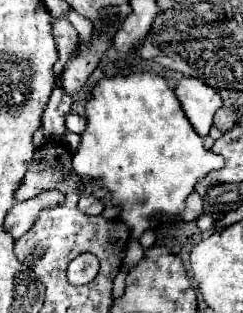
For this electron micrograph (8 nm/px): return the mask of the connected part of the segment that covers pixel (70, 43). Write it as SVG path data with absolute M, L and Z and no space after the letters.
M59 18L59 20L53 20L53 38L55 38L55 44L57 44L57 50L59 50L59 60L55 64L55 72L57 72L57 82L61 80L61 72L63 72L63 66L65 62L69 60L69 56L77 50L77 30L65 20L65 18Z

